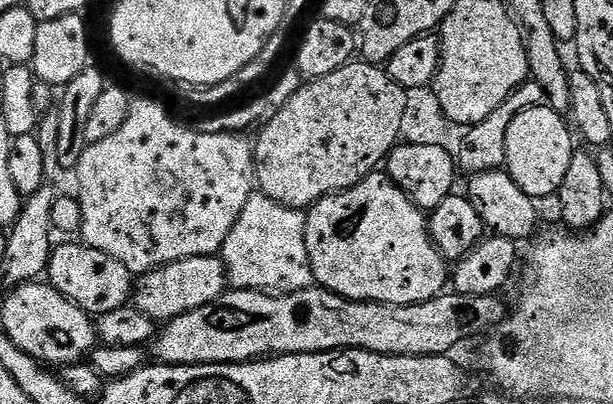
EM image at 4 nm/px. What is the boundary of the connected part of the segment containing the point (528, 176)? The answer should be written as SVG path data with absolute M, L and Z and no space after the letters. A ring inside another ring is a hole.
M547 103L535 105L514 115L510 131L506 131L504 164L516 186L526 191L526 195L533 199L548 197L551 193L552 196L559 194L562 179L566 179L566 170L570 167L570 159L574 152L572 137L574 141L574 133L569 122L561 114L555 113Z

